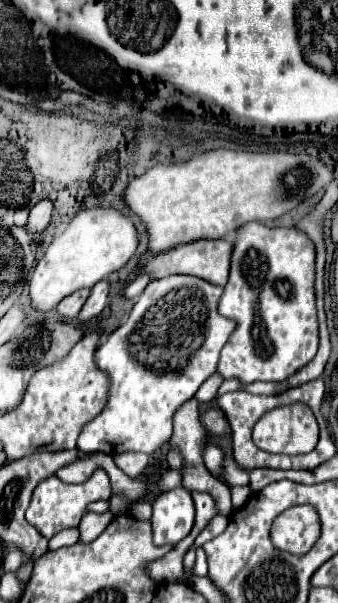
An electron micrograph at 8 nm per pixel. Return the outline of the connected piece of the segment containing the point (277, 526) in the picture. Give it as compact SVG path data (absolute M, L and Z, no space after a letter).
M294 506L282 512L272 526L272 542L292 554L304 554L320 536L318 516L312 506Z

